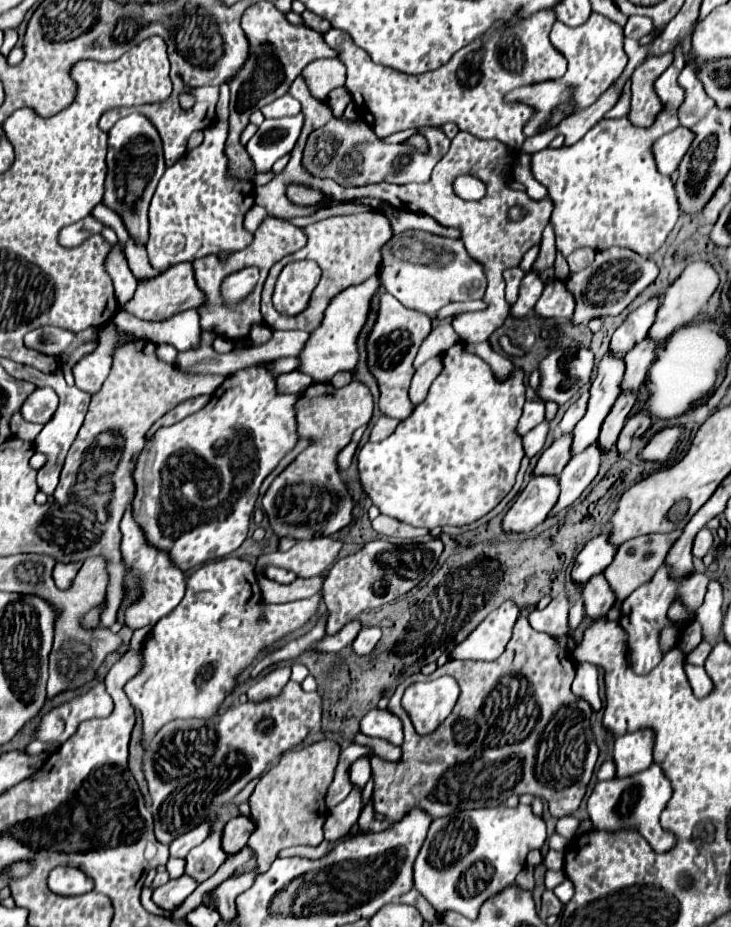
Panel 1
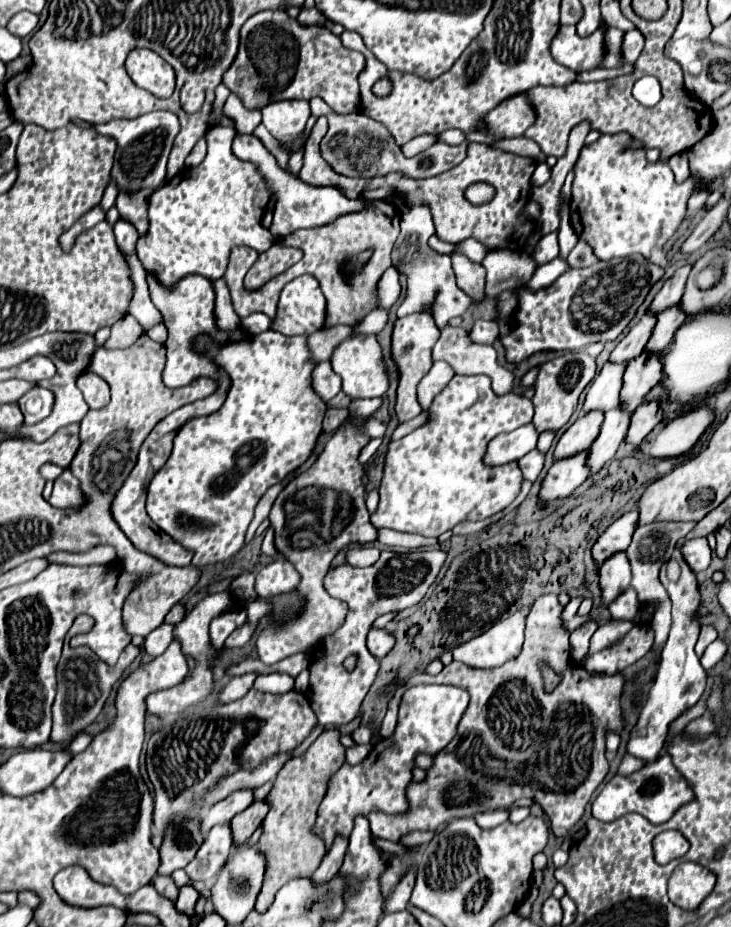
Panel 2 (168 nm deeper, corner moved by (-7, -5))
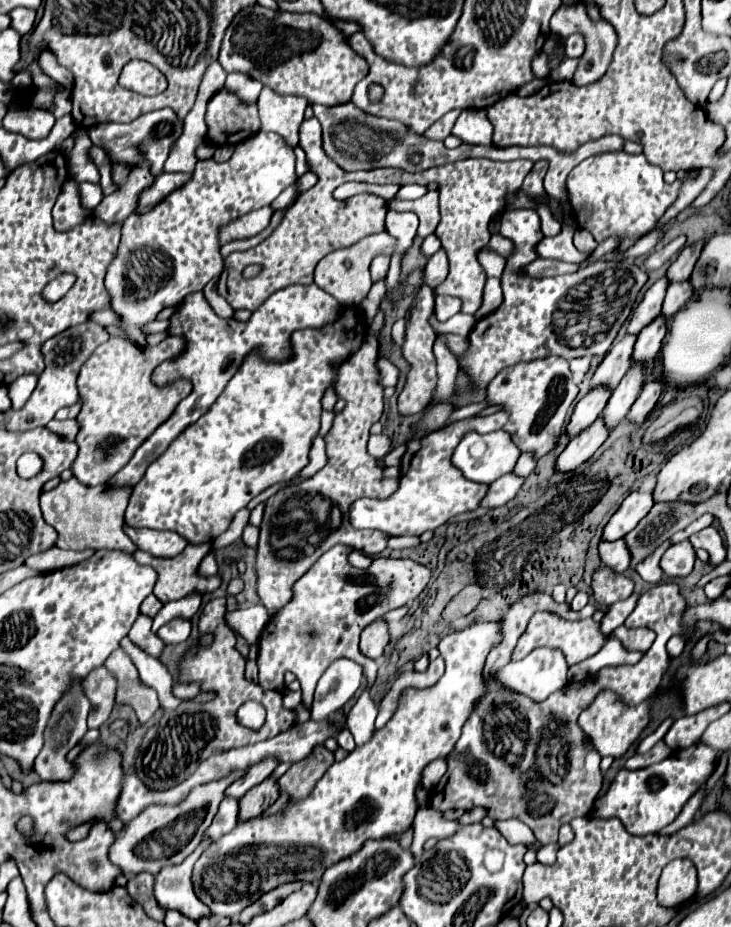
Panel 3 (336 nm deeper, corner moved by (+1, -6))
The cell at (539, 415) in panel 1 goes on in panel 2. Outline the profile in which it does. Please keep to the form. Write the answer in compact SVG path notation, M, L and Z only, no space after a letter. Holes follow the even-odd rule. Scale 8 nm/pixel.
M532 424L520 426L508 434L498 434L488 442L484 464L494 468L508 462L516 462L532 448L536 448L536 440L538 440L538 432L536 428L532 428Z

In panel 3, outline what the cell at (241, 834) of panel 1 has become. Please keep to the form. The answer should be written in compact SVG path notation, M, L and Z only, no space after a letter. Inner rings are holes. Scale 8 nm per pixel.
M264 779L260 785L250 789L242 799L240 799L240 811L238 811L238 821L250 821L252 817L262 815L276 799L280 791L274 779Z

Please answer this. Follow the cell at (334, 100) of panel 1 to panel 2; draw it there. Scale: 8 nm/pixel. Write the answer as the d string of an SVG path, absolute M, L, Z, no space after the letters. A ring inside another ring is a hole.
M262 10L246 20L240 30L240 48L232 66L224 72L224 84L242 98L246 108L264 108L264 104L276 100L292 98L322 98L336 114L358 112L360 108L360 90L358 74L364 70L366 60L360 52L348 50L342 46L340 38L334 36L324 26L302 26L298 20L290 18L284 10Z

